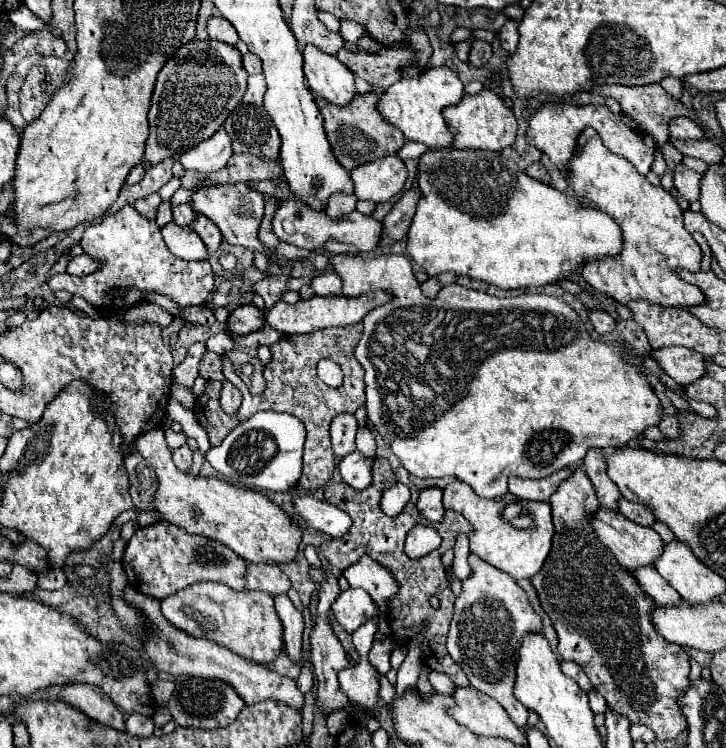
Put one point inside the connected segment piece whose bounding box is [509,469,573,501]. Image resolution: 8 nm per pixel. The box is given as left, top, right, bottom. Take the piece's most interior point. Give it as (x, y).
(535, 489)

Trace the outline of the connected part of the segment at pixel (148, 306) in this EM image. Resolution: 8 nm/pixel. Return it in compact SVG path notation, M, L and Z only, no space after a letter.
M139 303L135 305L133 309L129 309L127 313L123 313L125 319L129 319L129 323L143 323L143 321L151 321L151 323L157 323L161 327L167 327L173 323L173 315L169 311L165 311L163 307L159 305L153 305L153 303Z

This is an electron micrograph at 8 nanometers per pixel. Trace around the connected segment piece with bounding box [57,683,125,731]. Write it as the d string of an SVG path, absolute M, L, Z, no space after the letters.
M77 683L77 685L65 685L59 693L57 699L63 703L73 705L77 711L81 711L83 715L87 715L89 719L113 727L117 731L125 731L125 719L123 713L117 711L117 707L113 705L113 701L109 699L109 695L105 695L101 691L101 687L95 685L85 685L85 683Z

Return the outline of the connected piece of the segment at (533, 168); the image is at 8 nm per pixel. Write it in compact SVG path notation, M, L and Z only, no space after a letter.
M531 163L525 173L529 177L533 177L533 179L539 179L541 183L549 183L549 175L547 175L547 171L543 171L543 165L541 163Z

